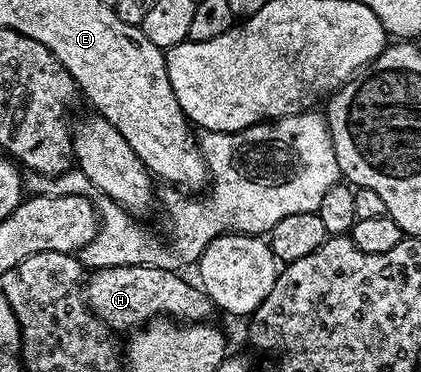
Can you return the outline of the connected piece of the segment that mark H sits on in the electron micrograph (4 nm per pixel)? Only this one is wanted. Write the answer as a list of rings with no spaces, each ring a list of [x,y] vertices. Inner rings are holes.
[[[110,266],[94,271],[85,282],[85,301],[91,310],[104,324],[111,327],[112,331],[134,331],[142,328],[148,322],[162,316],[167,320],[174,320],[180,324],[203,324],[213,313],[211,297],[205,293],[194,281],[186,282],[182,273],[157,268],[156,266]]]

